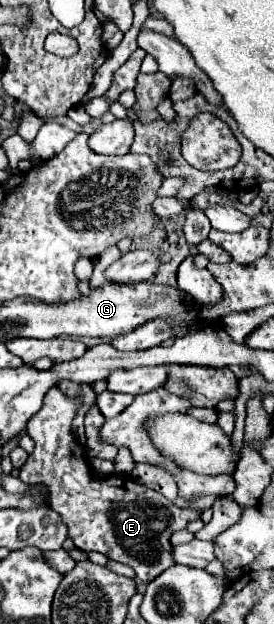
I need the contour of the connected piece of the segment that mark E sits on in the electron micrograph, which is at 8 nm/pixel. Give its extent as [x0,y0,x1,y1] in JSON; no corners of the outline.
[20,388,200,582]

